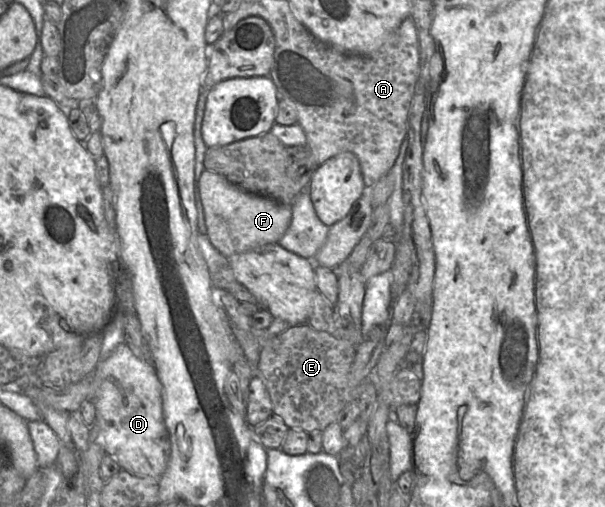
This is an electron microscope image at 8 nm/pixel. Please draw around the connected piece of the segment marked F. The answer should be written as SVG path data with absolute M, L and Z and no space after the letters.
M205 169L199 179L198 188L209 241L227 259L278 243L291 223L292 206L242 190L215 172Z

